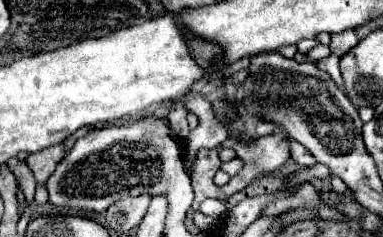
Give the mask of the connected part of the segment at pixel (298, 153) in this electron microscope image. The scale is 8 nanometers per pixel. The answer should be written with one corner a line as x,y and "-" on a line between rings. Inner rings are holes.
289,138
289,148
291,148
291,158
299,166
315,166
315,158
301,144
297,144
293,138

